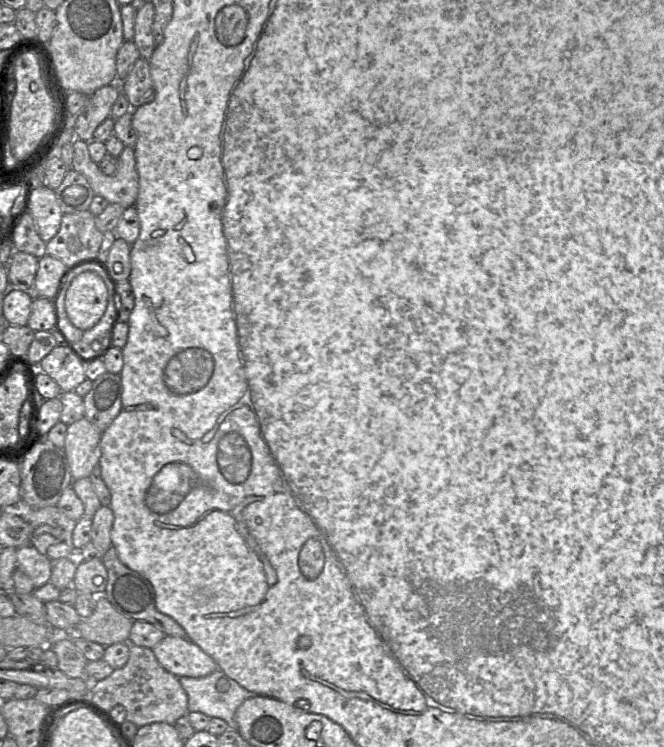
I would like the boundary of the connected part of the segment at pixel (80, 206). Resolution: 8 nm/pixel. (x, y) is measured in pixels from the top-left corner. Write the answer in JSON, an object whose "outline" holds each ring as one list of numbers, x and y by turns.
{"outline":[[73,169,68,170,54,192,63,214,87,211,95,195,85,176]]}

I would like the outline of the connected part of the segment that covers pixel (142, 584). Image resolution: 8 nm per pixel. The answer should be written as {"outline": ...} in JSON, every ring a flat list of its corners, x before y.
{"outline":[[111,547,101,558,108,573,105,596,109,602,123,615,132,620,141,620,154,624,168,636,186,637,186,632,171,617,159,612,155,606,155,593,151,583,140,573,123,564,115,550]]}

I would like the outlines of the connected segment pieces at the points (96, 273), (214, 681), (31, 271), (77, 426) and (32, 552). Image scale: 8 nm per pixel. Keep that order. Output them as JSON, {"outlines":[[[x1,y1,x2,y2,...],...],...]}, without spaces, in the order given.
{"outlines":[[[96,265,81,267,64,296,67,320,81,331,93,328,108,306,107,278]],[[220,669,201,678,178,677,178,679,187,694,189,712,201,712,210,718,221,718,228,723,230,729,237,730,235,714,238,707,251,695,260,695,250,693]],[[14,251,7,265,7,276,11,288,33,292,33,283,38,268,38,258]],[[85,417,67,427,65,452,73,480,87,478,98,466,101,432]],[[34,546,17,548,16,556,17,567,31,579,34,588,50,582,52,561,42,555]]]}

